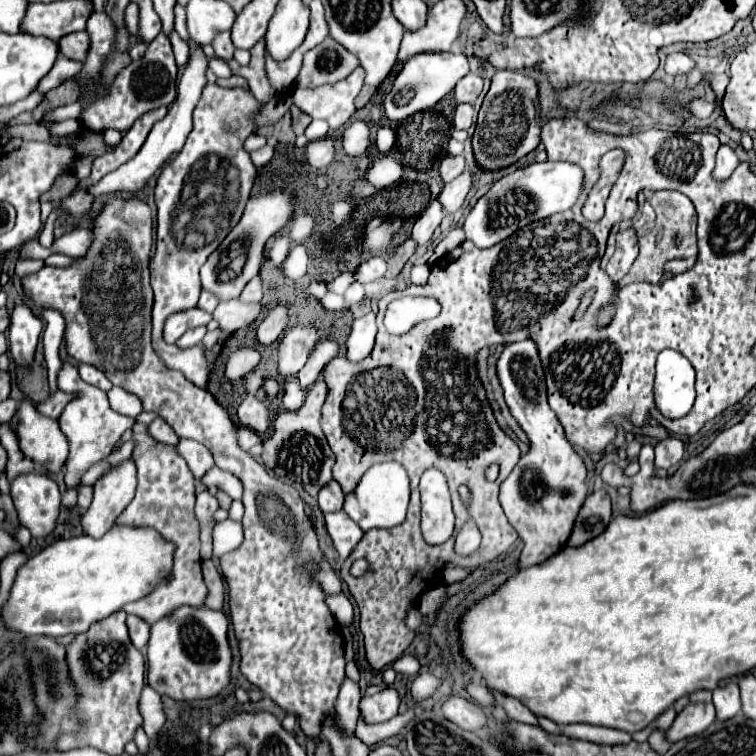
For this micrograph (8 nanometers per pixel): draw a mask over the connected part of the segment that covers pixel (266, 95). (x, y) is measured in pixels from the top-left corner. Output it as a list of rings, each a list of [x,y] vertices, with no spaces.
[[[260,40],[250,50],[250,54],[252,54],[252,60],[250,60],[248,66],[240,68],[240,76],[244,76],[248,80],[248,86],[250,86],[252,94],[254,94],[254,98],[264,104],[264,102],[268,102],[272,98],[272,86],[270,86],[266,70],[264,70],[264,54],[266,54],[264,40]]]

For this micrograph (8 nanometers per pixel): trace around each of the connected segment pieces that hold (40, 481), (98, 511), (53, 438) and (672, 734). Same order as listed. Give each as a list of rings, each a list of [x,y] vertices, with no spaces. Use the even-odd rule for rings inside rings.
[[[38,472],[20,474],[10,482],[10,496],[14,500],[14,508],[16,508],[20,524],[26,526],[32,536],[40,538],[52,532],[54,522],[58,518],[58,510],[60,510],[60,490],[58,490],[58,484],[50,476],[38,474]]]
[[[126,458],[112,466],[112,472],[106,472],[94,484],[94,498],[86,514],[82,516],[82,526],[88,536],[102,538],[118,514],[130,504],[136,492],[136,466],[132,458]]]
[[[22,400],[10,424],[18,434],[20,450],[24,456],[48,472],[62,470],[70,444],[56,420],[40,416],[32,402]]]
[[[690,702],[674,720],[674,724],[668,728],[666,738],[670,742],[678,742],[682,738],[694,736],[702,732],[706,726],[710,726],[716,720],[716,708],[712,702]]]

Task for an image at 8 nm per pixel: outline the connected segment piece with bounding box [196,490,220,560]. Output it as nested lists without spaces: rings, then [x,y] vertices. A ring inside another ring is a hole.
[[[204,490],[196,496],[196,516],[200,522],[200,540],[202,540],[202,560],[212,558],[212,530],[214,530],[214,512],[218,510],[218,500]]]

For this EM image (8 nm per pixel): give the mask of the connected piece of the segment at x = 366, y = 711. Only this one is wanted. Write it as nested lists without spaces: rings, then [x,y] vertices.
[[[384,688],[374,696],[364,696],[360,700],[360,716],[366,724],[380,724],[398,714],[400,698],[394,688]]]

